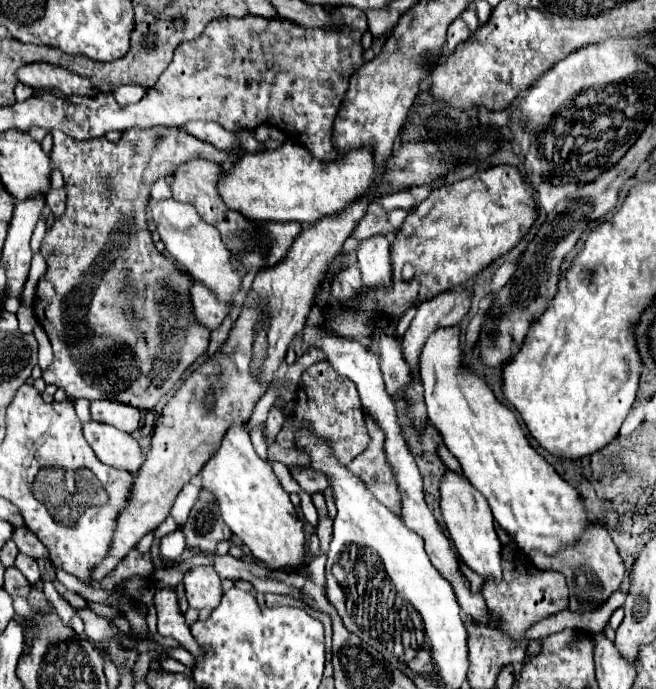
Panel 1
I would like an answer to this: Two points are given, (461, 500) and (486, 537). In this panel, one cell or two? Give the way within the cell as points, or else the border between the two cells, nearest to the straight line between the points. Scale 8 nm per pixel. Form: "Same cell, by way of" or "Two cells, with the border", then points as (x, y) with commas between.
Same cell, by way of (468, 522)

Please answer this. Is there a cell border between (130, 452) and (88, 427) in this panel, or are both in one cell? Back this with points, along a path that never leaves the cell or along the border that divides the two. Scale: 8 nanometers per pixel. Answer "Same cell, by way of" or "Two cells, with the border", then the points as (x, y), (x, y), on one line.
Same cell, by way of (131, 450)

